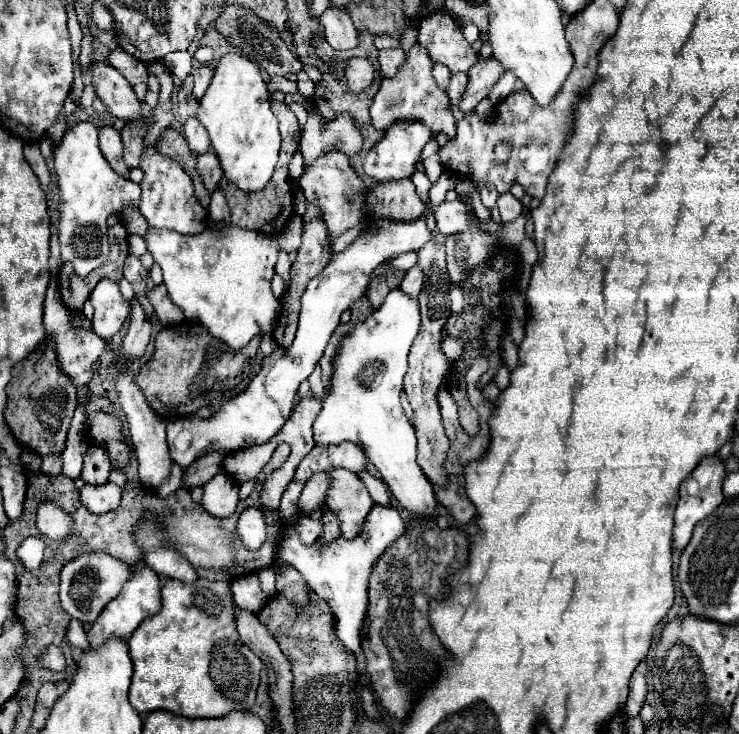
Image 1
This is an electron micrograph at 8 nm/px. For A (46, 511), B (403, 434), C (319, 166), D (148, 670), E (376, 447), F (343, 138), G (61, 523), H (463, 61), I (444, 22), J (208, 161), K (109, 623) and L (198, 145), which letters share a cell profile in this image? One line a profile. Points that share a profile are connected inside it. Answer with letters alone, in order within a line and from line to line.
A G
B E
C
D
F
H I
J
K
L

